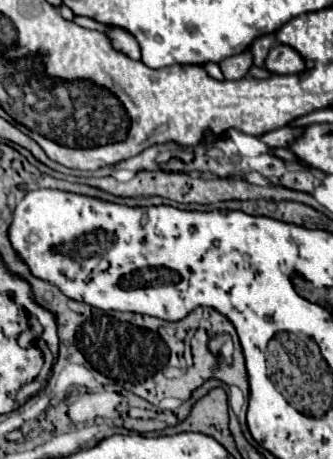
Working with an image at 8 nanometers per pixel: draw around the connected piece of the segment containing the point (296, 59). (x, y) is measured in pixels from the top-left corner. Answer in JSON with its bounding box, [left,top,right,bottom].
[265,45,305,75]

